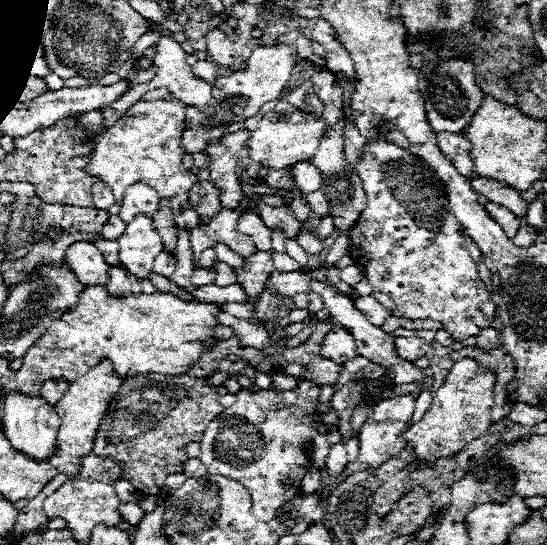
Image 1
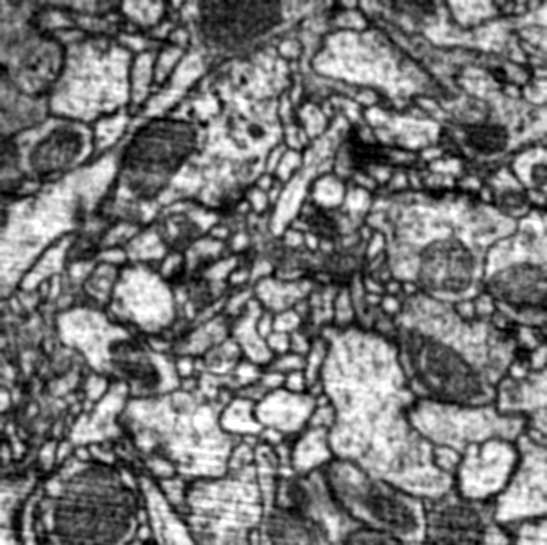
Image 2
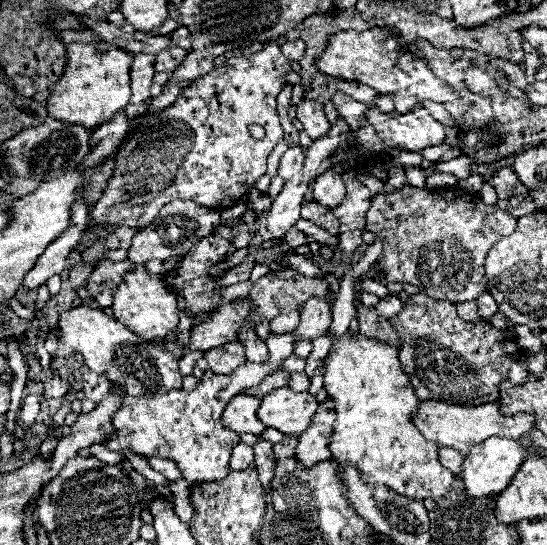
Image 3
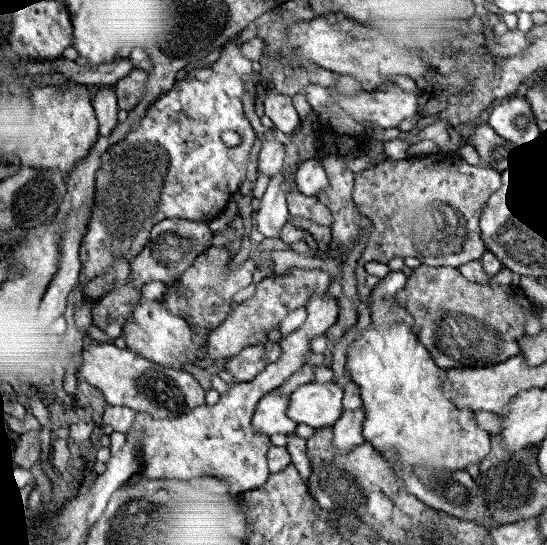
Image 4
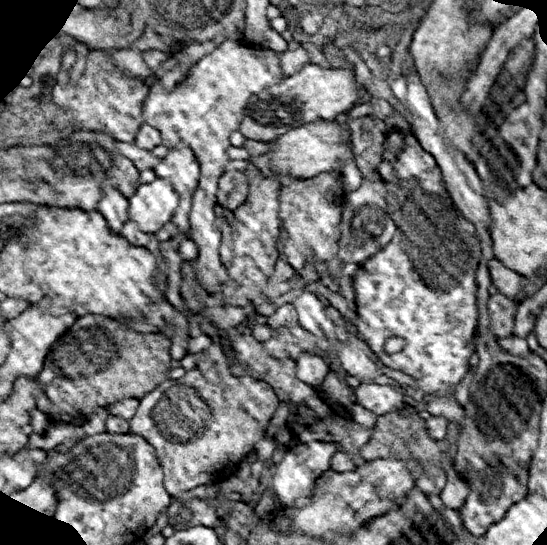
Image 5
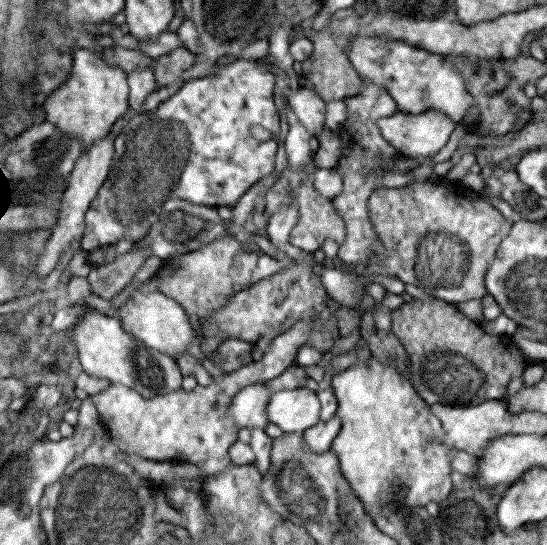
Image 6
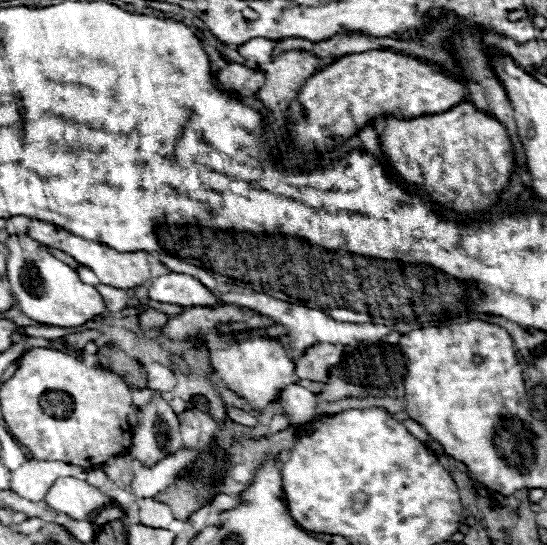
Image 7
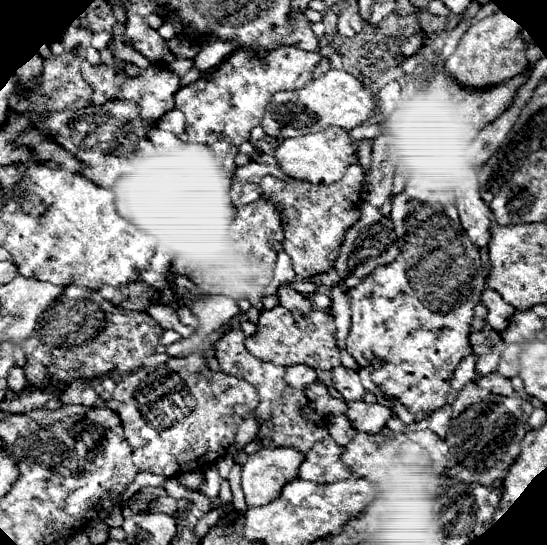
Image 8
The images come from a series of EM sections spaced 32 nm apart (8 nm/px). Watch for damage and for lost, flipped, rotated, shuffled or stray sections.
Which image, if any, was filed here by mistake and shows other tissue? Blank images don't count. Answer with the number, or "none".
7

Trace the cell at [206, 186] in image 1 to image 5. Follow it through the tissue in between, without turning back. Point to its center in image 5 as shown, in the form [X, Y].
[231, 189]

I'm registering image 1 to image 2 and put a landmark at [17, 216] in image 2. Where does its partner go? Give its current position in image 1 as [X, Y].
[390, 37]

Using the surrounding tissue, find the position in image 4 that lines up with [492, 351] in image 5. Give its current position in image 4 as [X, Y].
[163, 68]

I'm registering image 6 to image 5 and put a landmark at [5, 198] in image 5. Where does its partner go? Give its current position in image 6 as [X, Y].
[375, 532]

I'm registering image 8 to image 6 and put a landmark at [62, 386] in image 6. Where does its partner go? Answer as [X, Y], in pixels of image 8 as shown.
[345, 43]

